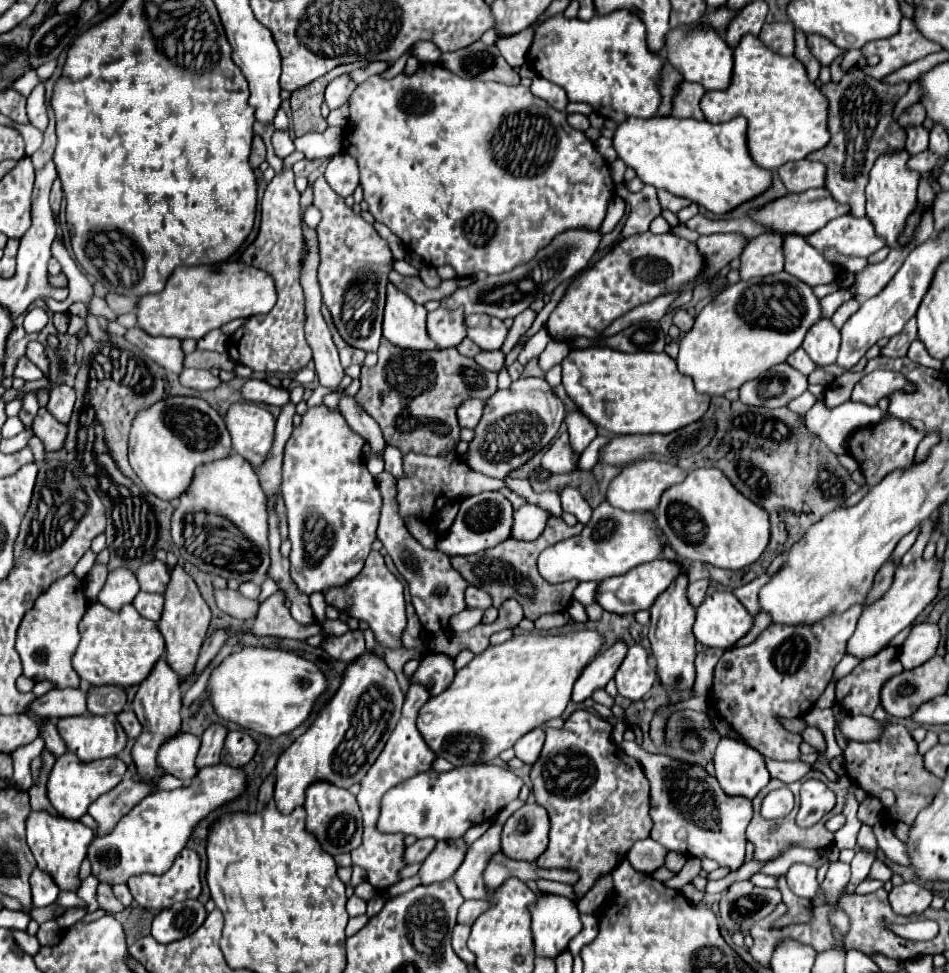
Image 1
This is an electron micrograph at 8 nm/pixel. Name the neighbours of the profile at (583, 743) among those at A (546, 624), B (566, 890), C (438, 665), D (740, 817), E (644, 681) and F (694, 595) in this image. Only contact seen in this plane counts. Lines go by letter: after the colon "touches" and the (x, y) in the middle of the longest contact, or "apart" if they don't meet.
A: apart
B: touches (574, 892)
C: apart
D: touches (647, 782)
E: apart
F: apart

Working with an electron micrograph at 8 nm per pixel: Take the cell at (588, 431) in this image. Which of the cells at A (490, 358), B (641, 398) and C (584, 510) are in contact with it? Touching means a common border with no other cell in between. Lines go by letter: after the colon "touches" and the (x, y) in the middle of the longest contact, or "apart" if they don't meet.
A: apart
B: touches (587, 417)
C: apart

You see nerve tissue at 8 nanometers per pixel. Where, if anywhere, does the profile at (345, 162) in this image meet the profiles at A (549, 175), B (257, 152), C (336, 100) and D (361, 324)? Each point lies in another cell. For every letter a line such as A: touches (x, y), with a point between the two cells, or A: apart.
A: touches (356, 163)
B: apart
C: apart
D: touches (331, 187)

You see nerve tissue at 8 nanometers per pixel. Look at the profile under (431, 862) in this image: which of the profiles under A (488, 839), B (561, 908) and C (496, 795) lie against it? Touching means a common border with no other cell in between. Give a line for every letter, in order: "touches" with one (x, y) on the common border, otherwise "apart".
A: touches (461, 863)
B: apart
C: touches (450, 840)

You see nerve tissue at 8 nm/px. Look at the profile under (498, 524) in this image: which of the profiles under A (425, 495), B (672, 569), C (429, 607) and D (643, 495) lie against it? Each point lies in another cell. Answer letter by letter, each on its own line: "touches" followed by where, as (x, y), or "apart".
A: touches (478, 493)
B: apart
C: touches (443, 552)
D: apart

